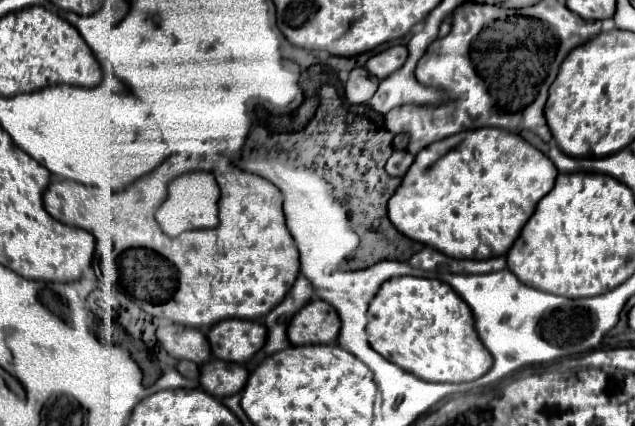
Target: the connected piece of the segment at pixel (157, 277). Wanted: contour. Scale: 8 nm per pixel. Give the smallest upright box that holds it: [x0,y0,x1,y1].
[44,154,300,328]

